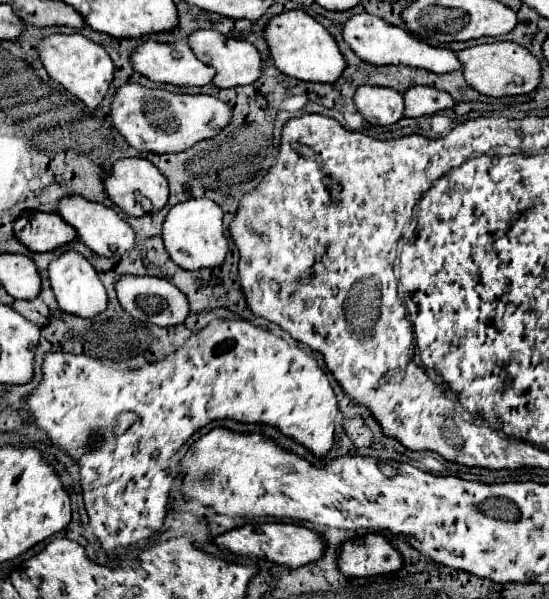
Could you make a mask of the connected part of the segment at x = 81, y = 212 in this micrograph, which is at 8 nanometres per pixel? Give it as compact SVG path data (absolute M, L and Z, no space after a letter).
M65 195L57 201L57 215L71 225L77 231L77 237L95 253L99 255L121 255L127 249L135 247L135 235L133 229L125 223L125 219L119 217L111 207L105 207L101 203L93 203L83 199L81 195Z

